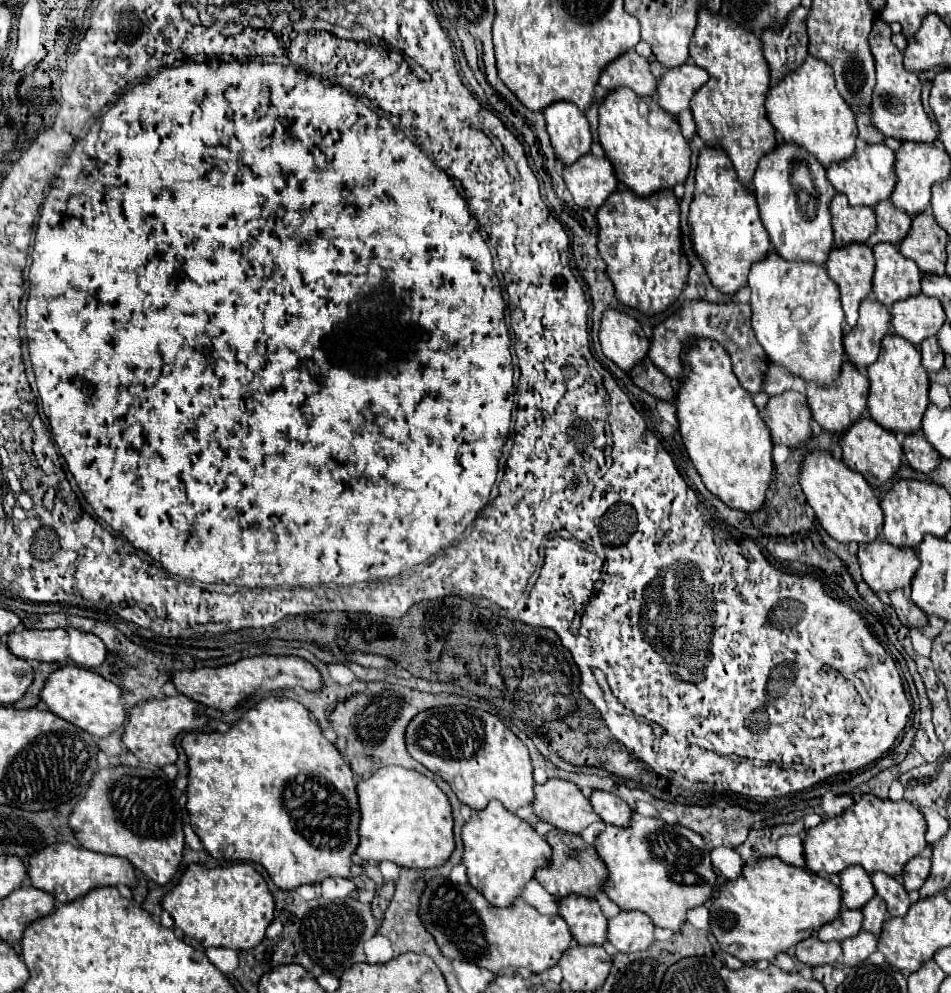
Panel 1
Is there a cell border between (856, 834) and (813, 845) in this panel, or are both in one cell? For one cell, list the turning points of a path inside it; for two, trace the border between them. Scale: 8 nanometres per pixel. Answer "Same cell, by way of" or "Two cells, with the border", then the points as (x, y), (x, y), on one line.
Same cell, by way of (824, 830)

